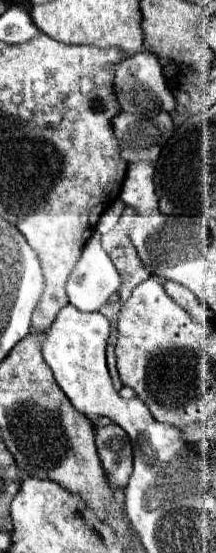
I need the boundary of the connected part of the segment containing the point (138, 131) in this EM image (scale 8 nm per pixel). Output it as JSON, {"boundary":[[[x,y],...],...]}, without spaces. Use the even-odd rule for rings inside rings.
{"boundary":[[[122,111],[112,119],[112,129],[120,145],[120,157],[126,163],[154,163],[158,159],[158,141],[168,141],[174,125],[166,111],[154,115],[134,115]]]}

